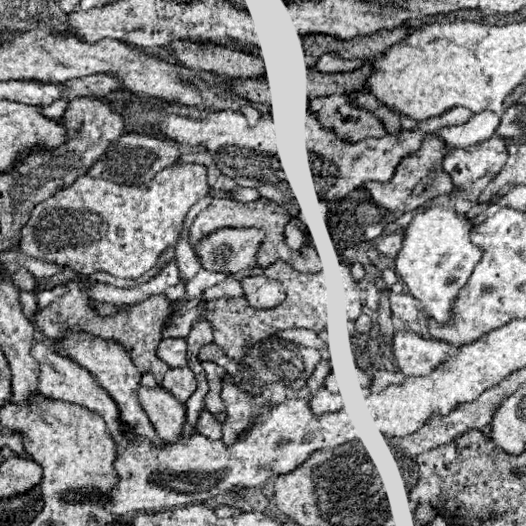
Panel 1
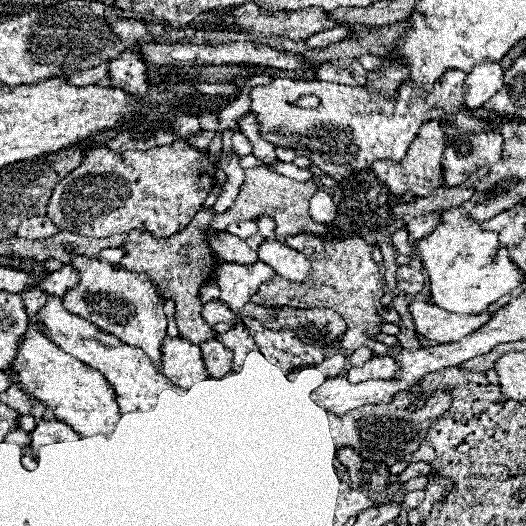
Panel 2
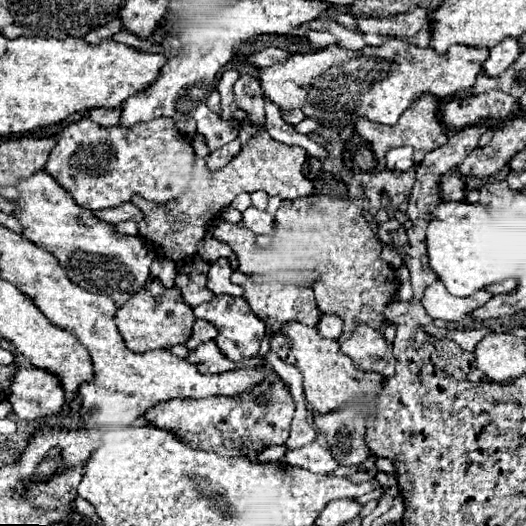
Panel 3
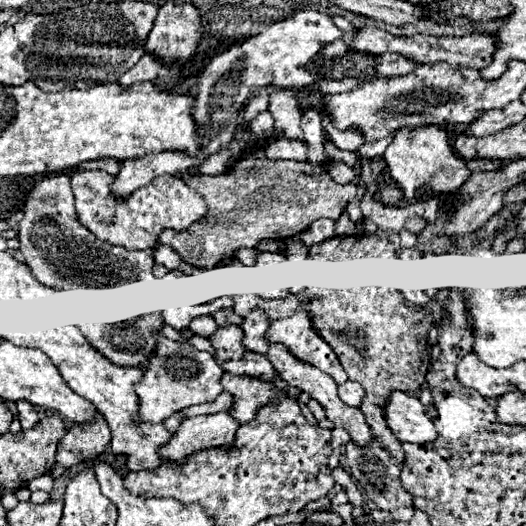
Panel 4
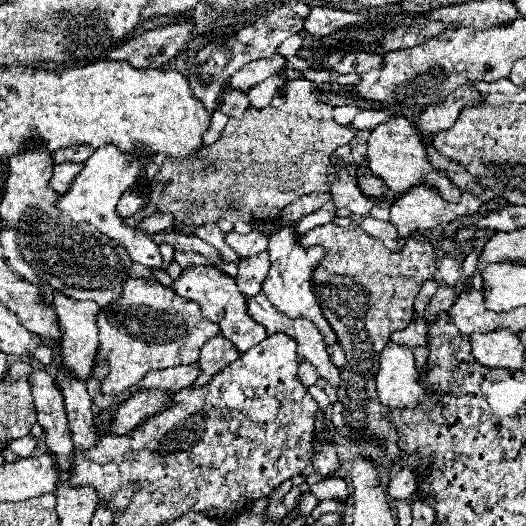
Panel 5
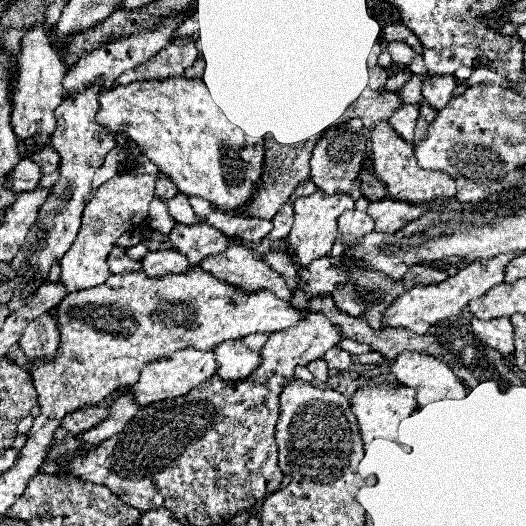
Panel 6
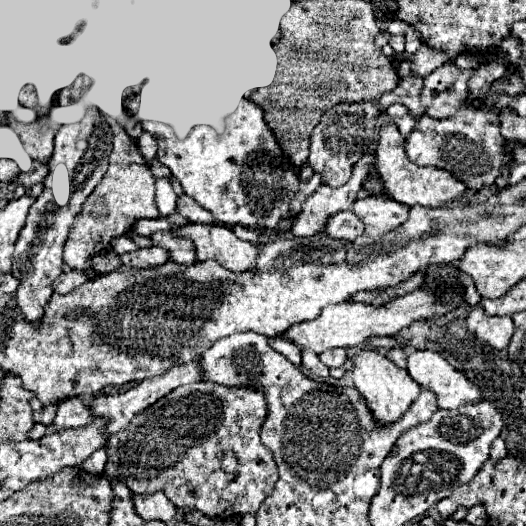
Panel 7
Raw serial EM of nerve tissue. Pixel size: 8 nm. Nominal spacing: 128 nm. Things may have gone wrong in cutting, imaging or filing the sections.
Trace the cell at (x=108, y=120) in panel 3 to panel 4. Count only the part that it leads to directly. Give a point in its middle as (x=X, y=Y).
(x=109, y=166)

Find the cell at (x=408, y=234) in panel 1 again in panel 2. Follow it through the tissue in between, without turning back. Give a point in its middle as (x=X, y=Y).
(x=470, y=273)

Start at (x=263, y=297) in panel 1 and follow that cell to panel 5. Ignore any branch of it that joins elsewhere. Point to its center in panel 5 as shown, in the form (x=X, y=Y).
(x=255, y=243)

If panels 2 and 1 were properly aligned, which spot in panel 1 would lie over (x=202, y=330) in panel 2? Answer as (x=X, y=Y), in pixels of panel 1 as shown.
(x=168, y=364)

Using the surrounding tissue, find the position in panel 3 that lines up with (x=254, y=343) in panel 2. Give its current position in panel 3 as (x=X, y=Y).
(x=243, y=313)

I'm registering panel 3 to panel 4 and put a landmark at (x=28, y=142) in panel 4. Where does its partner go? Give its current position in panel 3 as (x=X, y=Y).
(x=7, y=91)

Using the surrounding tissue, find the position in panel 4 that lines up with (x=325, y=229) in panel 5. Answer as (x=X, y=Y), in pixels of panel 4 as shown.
(x=345, y=243)

